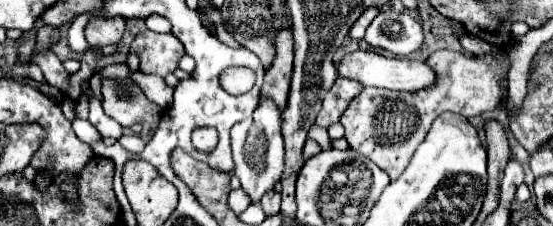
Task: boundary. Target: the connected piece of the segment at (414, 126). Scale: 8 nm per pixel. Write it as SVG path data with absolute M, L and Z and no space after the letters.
M448 49L432 53L426 63L436 73L436 81L430 85L430 89L420 89L414 95L400 95L398 91L366 87L350 101L348 109L340 117L340 123L346 129L344 137L348 139L350 147L380 165L380 169L390 175L390 181L396 181L406 169L410 157L424 141L432 121L440 113L452 111L464 117L476 117L492 111L502 99L502 89L506 87L510 67L506 57L466 57Z

